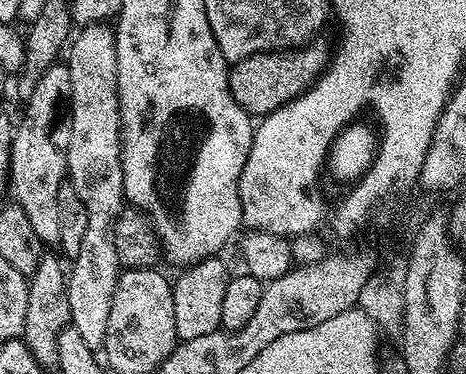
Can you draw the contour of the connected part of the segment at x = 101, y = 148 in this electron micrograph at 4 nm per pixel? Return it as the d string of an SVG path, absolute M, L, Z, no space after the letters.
M105 23L84 26L68 46L67 64L71 75L71 143L67 147L67 181L87 207L87 232L83 234L79 255L71 258L71 268L67 273L67 299L71 303L71 323L79 335L83 335L83 343L97 351L105 343L111 299L115 299L115 287L123 272L113 242L113 228L127 205L121 166L121 112L114 30Z

